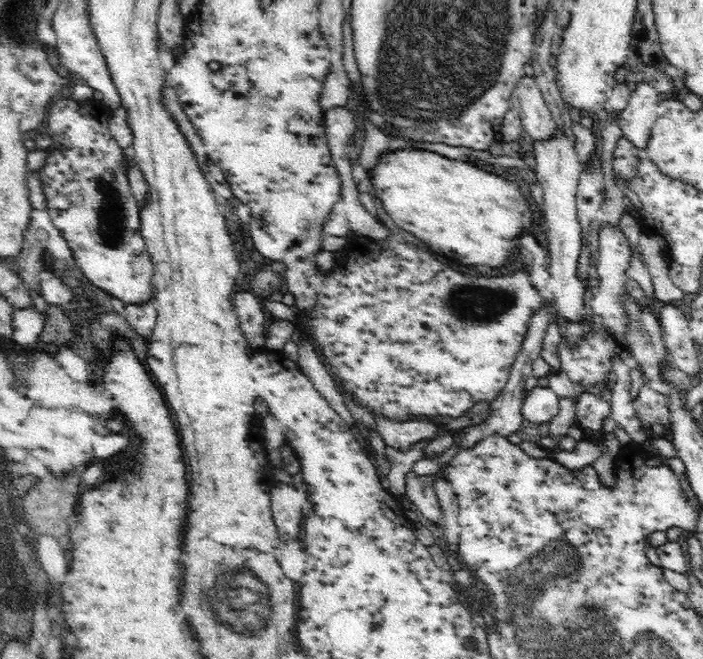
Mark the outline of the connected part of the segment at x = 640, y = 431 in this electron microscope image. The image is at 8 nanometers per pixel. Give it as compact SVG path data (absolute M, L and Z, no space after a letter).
M618 355L611 358L611 369L614 376L614 382L610 386L611 418L630 435L634 443L644 444L651 435L636 419L636 411L632 405L634 400L630 395L630 369L624 362L624 358Z

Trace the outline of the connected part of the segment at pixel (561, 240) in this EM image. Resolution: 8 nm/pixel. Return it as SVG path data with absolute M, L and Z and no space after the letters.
M557 130L555 136L548 140L536 140L533 142L536 178L542 187L544 200L541 205L542 216L546 222L547 250L550 250L550 274L577 274L579 254L581 252L582 232L579 216L577 215L576 192L578 181L582 172L581 162L575 149L575 143L570 142L561 130Z

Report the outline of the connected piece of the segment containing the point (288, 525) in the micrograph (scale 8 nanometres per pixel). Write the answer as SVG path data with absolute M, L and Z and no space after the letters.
M278 482L270 490L269 505L278 528L278 533L284 538L299 540L302 496L294 485Z

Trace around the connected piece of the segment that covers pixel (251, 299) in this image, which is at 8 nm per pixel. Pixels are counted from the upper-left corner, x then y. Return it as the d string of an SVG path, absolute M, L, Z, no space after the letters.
M238 291L233 296L233 309L236 311L238 322L247 340L251 353L265 350L264 324L266 316L259 296L252 291Z

